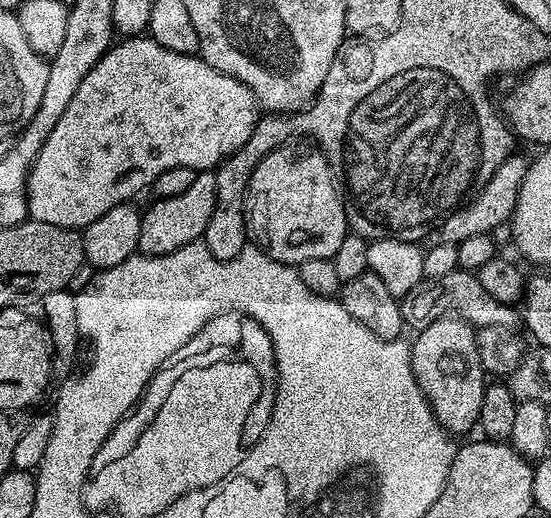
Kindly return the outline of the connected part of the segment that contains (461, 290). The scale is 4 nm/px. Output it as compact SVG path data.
M460 269L452 271L443 276L436 287L437 291L429 291L425 296L421 296L421 293L400 296L401 316L406 325L410 328L413 326L414 332L427 329L427 325L431 325L443 315L456 315L458 319L467 321L475 329L485 326L513 329L518 326L518 308L507 303L500 303L491 297L491 294L483 289L474 272Z

